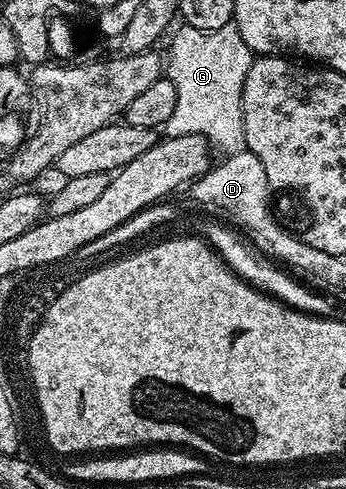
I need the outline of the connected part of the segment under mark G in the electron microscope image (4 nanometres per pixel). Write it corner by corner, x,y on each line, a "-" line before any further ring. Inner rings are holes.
230,23
215,31
199,31
195,27
182,24
181,29
174,28
173,42
167,53
167,76
175,83
177,99
175,111
171,119
163,127
168,136
201,135
205,136
214,150
222,149
222,154
228,155
245,149
245,132
243,131
243,111
241,96
243,83
247,79
247,71
253,65
255,55
243,43
243,35
239,35
237,26

